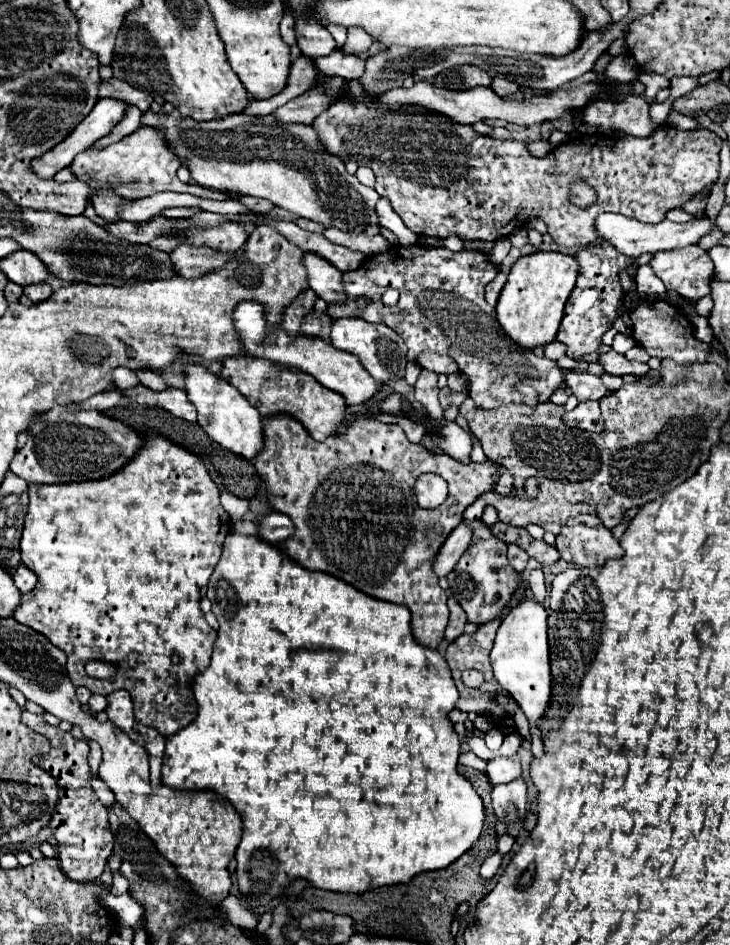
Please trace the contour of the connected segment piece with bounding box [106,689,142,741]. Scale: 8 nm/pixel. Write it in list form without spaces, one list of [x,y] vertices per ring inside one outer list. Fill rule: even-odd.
[[[124,689],[112,691],[106,699],[108,699],[108,707],[106,707],[108,719],[114,725],[118,725],[122,731],[126,731],[134,741],[140,741],[142,737],[134,731],[134,711],[132,711],[132,699],[128,691]]]

